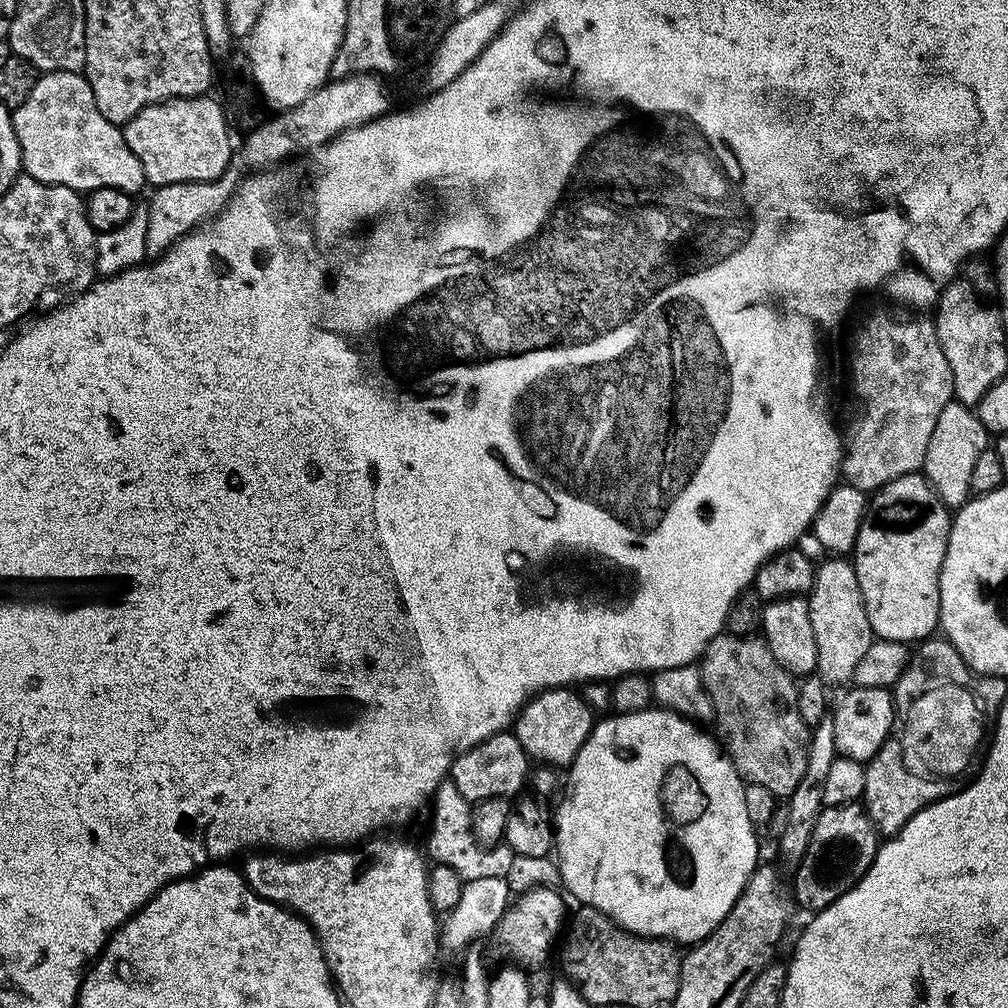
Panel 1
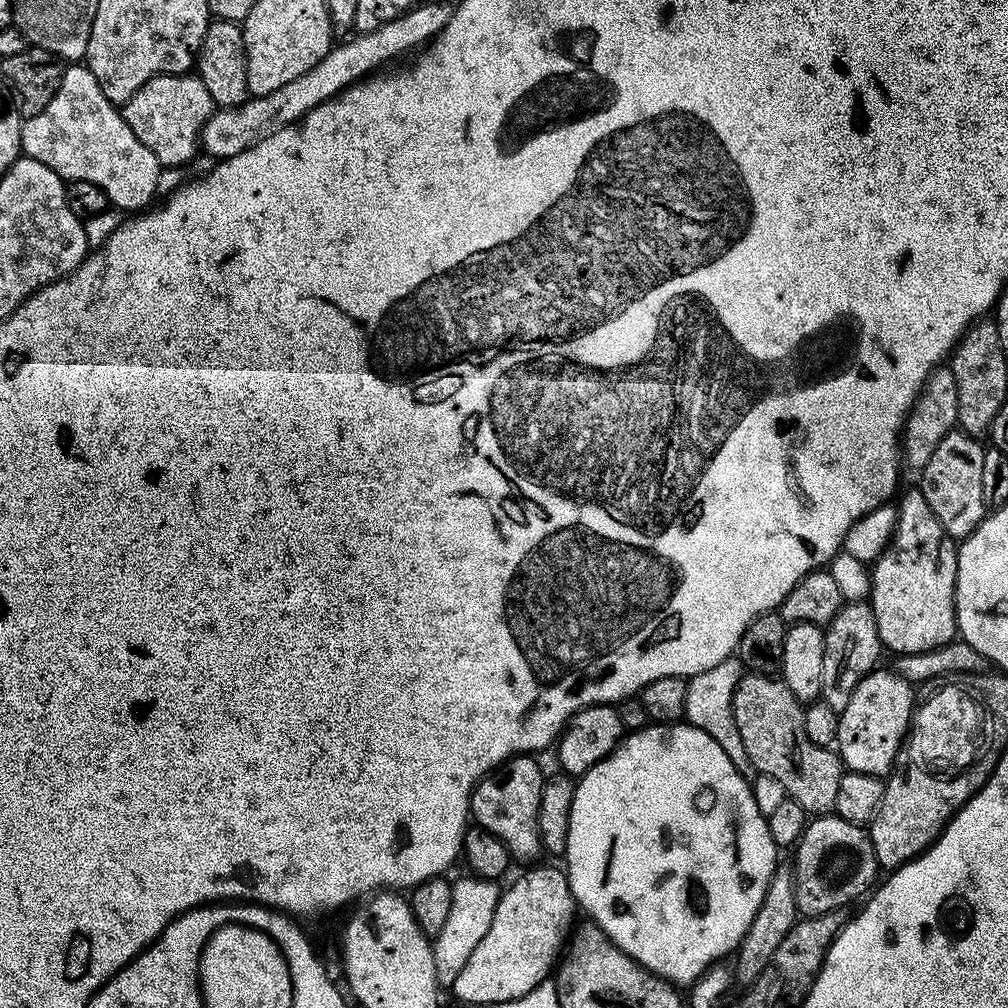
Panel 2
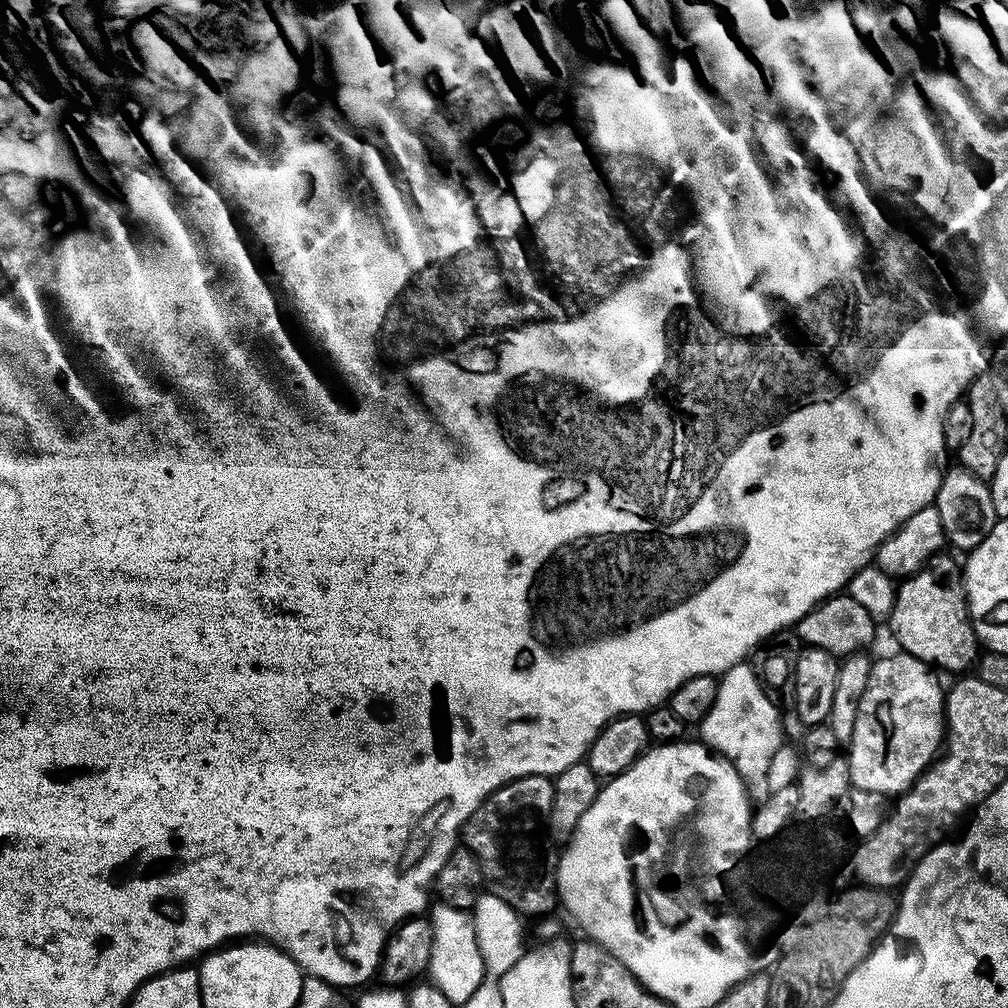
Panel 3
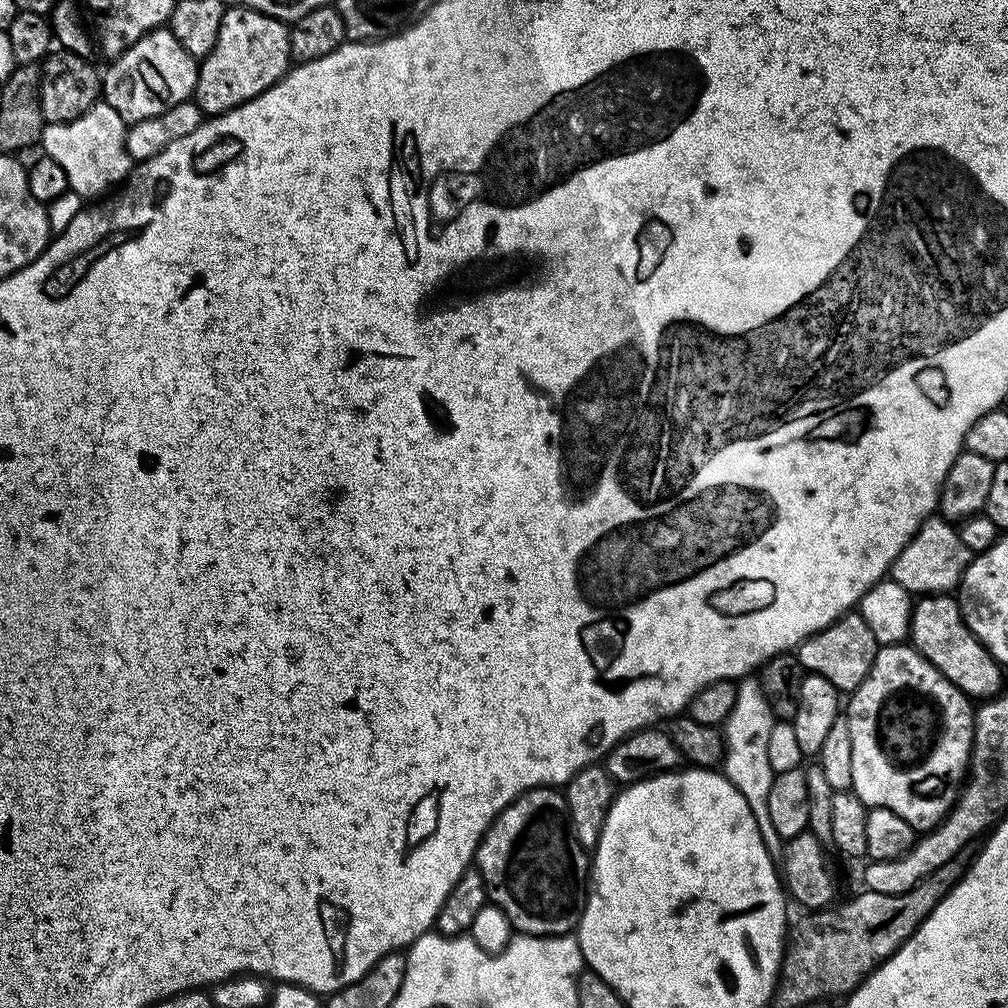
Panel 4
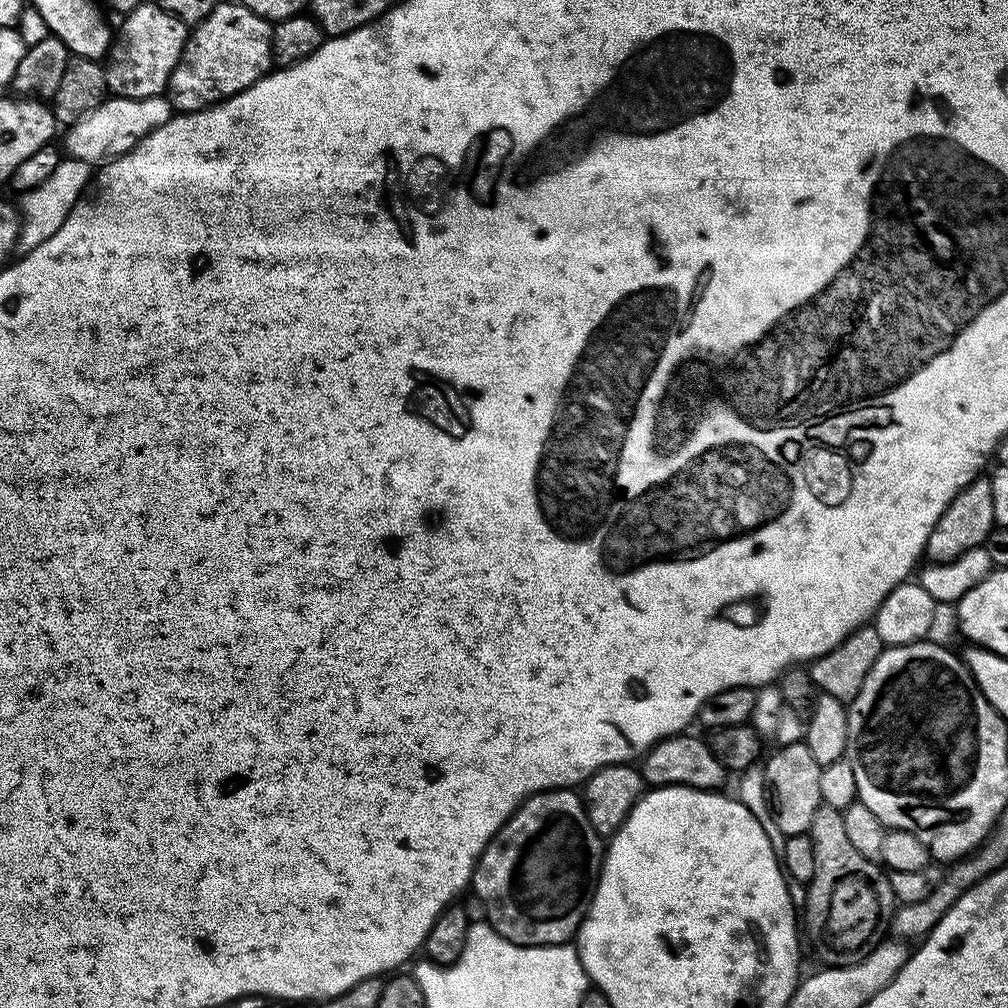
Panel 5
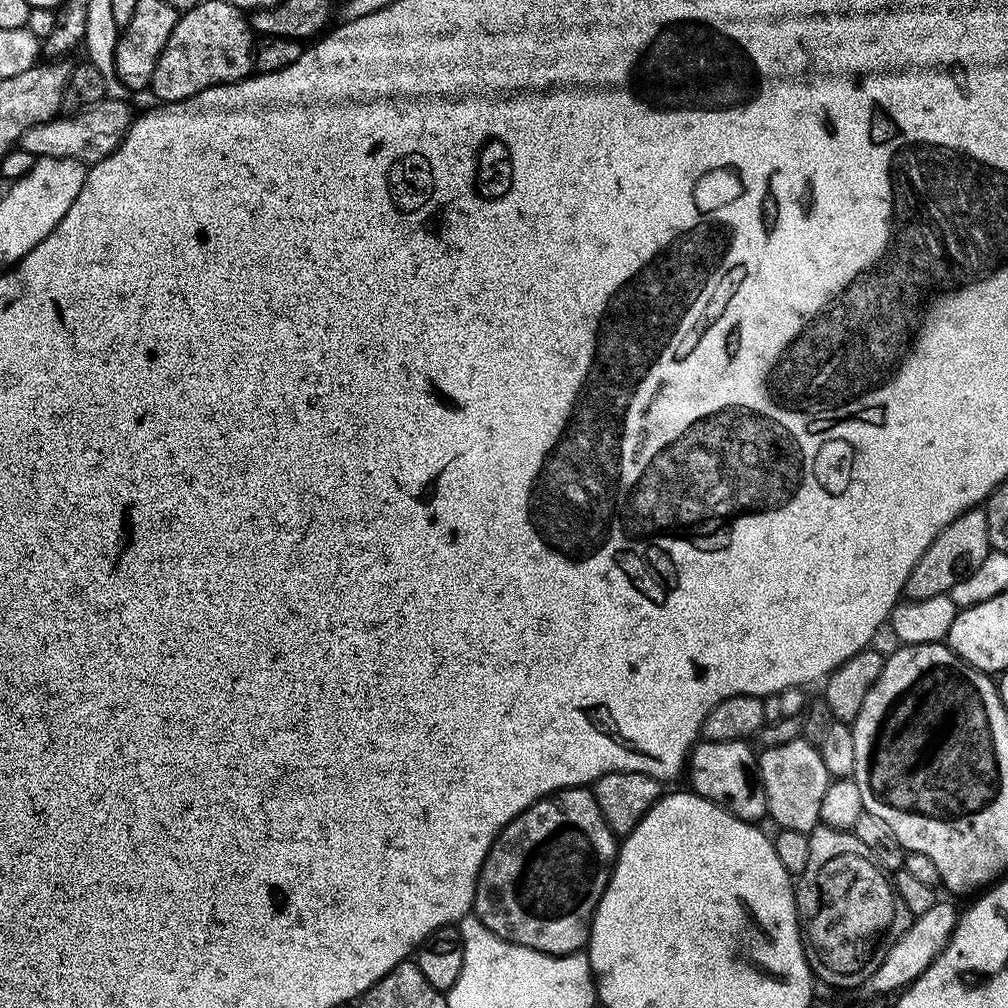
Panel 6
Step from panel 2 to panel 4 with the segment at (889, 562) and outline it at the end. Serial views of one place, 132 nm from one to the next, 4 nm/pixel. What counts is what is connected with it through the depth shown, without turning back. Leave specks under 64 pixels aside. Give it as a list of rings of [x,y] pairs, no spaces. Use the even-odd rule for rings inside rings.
[[[924,594],[915,601],[911,617],[910,644],[969,698],[991,698],[1001,691],[1001,665],[996,663],[996,659],[964,623],[955,595]]]

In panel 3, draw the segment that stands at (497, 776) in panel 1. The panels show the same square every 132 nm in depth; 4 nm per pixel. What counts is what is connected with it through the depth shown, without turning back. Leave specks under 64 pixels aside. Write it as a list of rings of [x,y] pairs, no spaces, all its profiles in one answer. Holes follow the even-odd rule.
[[[524,776],[513,780],[489,796],[475,821],[476,828],[470,840],[481,859],[494,858],[504,876],[508,901],[521,915],[546,914],[556,908],[560,900],[560,880],[552,872],[548,861],[542,859],[551,832],[554,790],[547,776]]]

